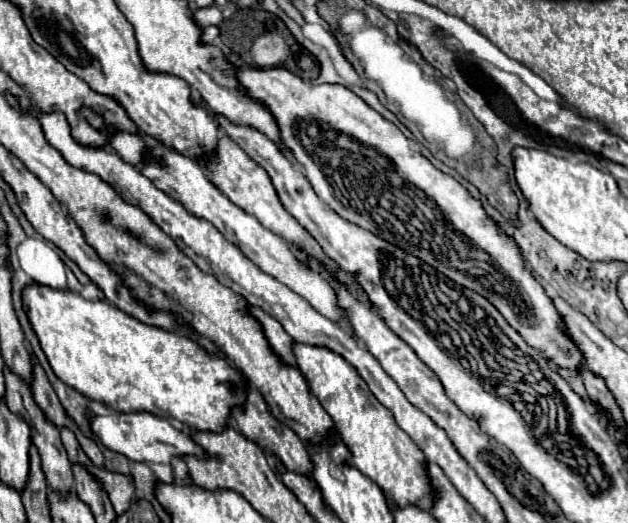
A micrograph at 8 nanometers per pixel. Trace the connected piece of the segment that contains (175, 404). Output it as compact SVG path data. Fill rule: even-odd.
M29 284L23 288L23 306L55 376L83 396L113 410L145 410L161 418L179 420L191 430L221 432L227 426L231 408L245 400L245 378L223 356L205 352L185 334L143 324L107 300L91 302L73 290Z

